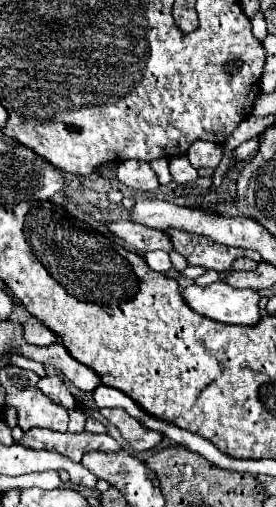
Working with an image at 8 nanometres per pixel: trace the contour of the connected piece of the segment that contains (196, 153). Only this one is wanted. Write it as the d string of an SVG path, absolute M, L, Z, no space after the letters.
M196 140L188 148L188 160L194 168L218 168L222 160L222 148L214 142Z

